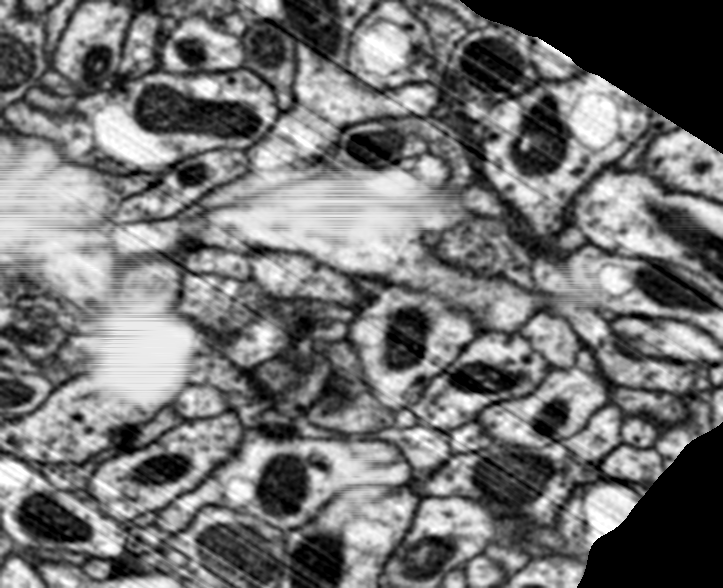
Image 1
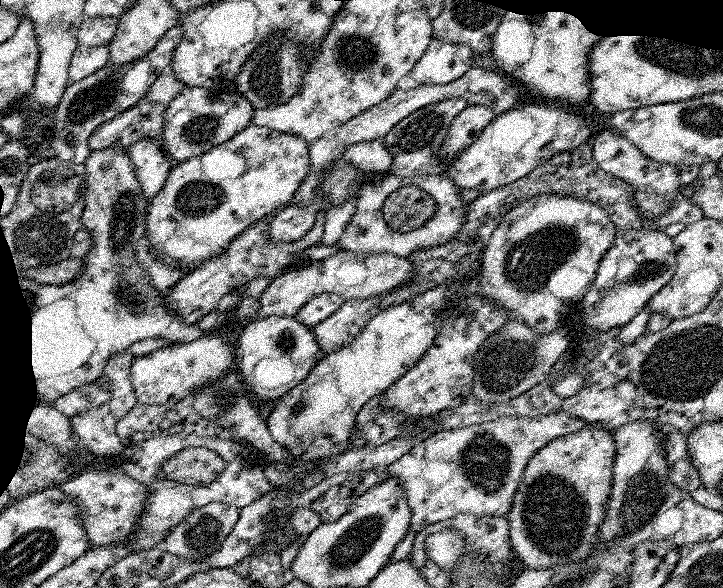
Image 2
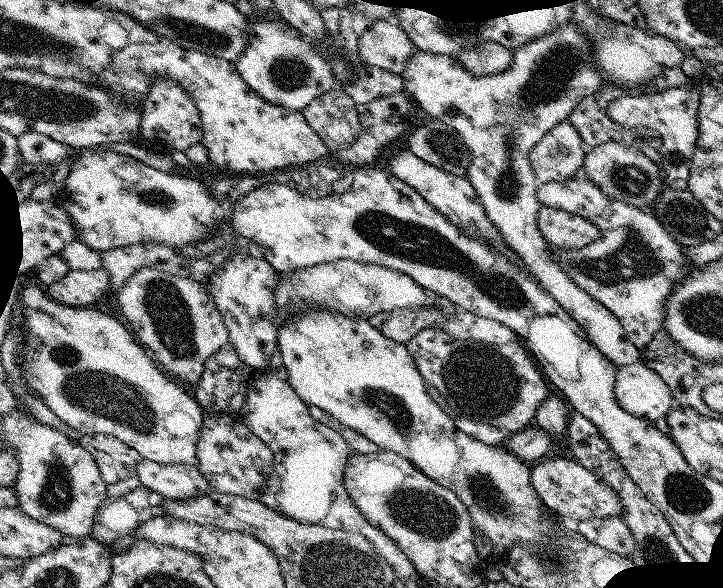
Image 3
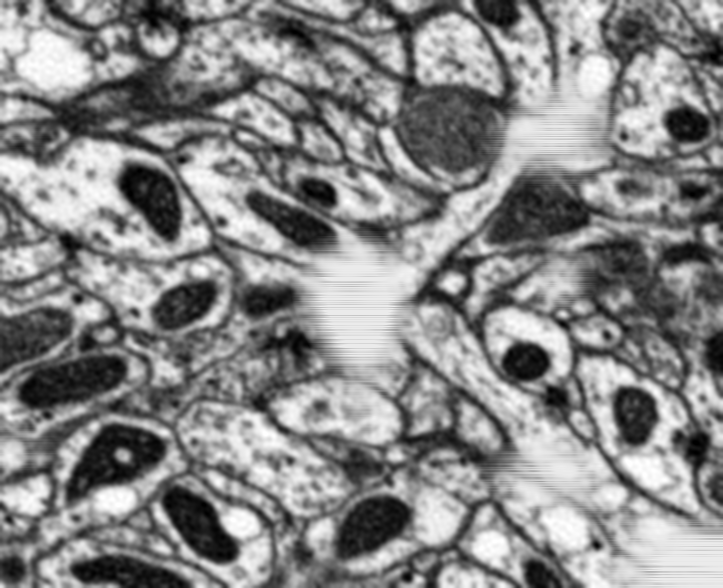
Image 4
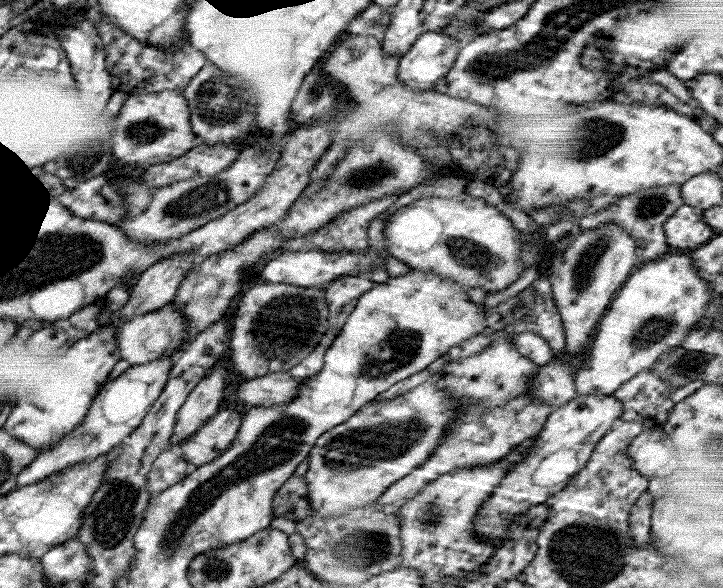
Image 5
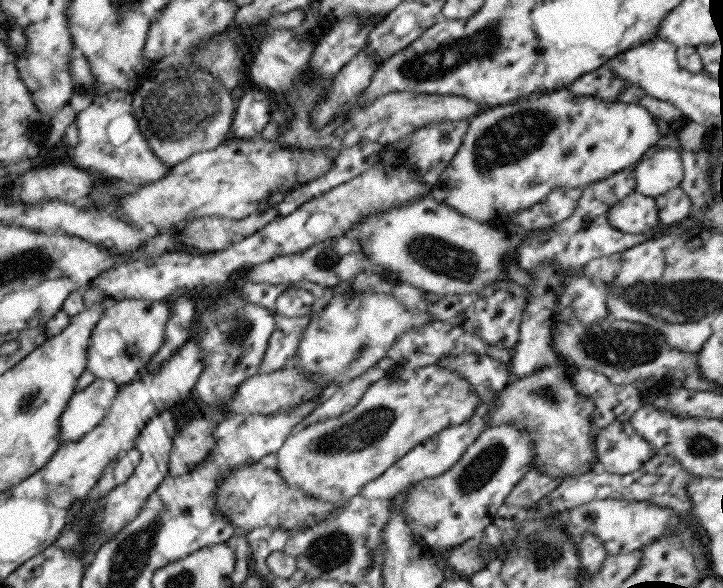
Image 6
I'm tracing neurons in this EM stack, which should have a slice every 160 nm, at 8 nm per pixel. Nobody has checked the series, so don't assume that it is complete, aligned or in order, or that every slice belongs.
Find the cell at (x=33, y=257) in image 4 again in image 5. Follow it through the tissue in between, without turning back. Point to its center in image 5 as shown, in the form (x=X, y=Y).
(x=685, y=230)

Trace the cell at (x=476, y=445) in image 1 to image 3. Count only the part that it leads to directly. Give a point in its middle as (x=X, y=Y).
(x=225, y=374)

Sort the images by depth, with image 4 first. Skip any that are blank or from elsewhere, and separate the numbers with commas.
4, 6, 5, 3, 1, 2

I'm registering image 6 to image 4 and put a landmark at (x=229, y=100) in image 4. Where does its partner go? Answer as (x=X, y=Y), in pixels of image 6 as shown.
(x=406, y=69)

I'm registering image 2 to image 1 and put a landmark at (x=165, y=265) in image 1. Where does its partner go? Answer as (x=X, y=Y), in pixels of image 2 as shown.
(x=283, y=339)

